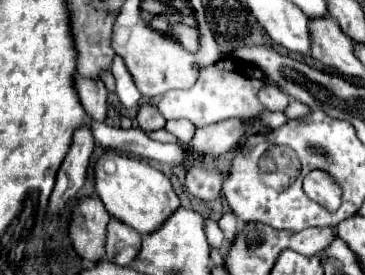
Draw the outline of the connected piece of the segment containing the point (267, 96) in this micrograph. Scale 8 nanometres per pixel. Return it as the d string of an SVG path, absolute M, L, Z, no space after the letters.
M264 86L264 90L260 90L258 98L264 108L276 110L276 112L282 112L286 108L286 104L290 102L290 98L282 90L278 90L276 86Z

